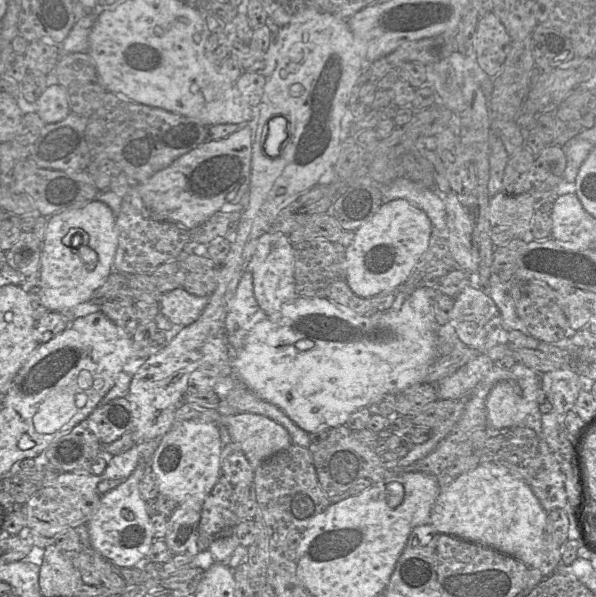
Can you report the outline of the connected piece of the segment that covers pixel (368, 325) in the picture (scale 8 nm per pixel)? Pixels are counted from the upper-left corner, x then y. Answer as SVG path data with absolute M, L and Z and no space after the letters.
M418 288L413 291L401 308L397 311L376 313L372 316L362 316L340 304L334 303L326 297L296 297L293 301L284 304L279 311L266 315L258 321L249 332L243 345L239 349L231 349L231 366L237 378L254 394L261 399L280 408L295 424L307 433L323 428L334 428L345 425L350 415L360 408L368 407L377 402L384 395L399 394L410 387L424 383L428 368L437 358L437 329L438 325L428 297L427 288Z

